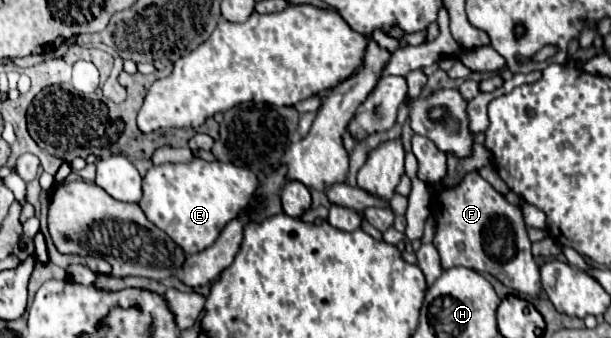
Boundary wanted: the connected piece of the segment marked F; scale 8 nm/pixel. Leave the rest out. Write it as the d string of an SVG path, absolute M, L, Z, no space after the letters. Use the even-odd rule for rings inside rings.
M476 170L468 172L464 180L453 188L440 188L434 198L436 236L434 246L440 254L442 268L466 266L478 272L494 274L508 288L538 296L540 272L530 252L530 240L524 224L522 210L512 206L502 194L498 194Z

